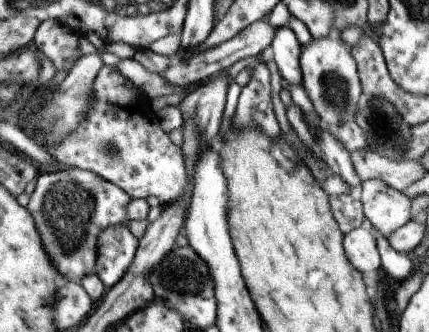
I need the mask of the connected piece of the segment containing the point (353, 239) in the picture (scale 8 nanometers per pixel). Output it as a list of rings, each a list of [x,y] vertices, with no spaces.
[[[366,225],[353,229],[345,235],[344,247],[348,259],[355,268],[367,272],[382,272],[382,256],[378,248],[378,240]]]

